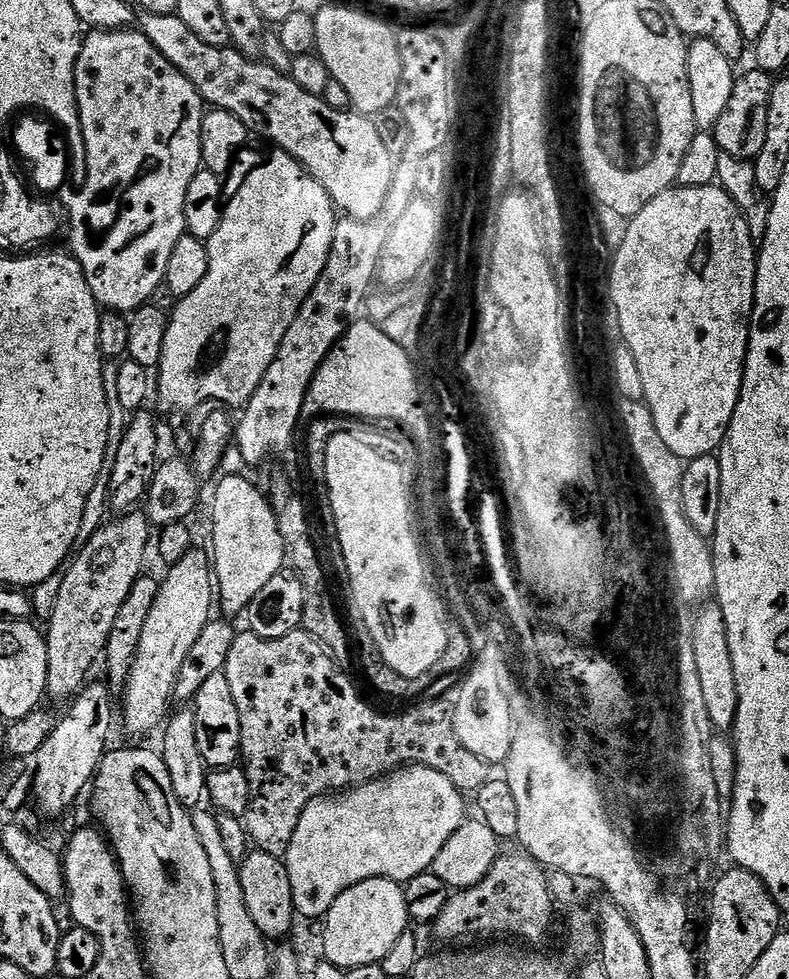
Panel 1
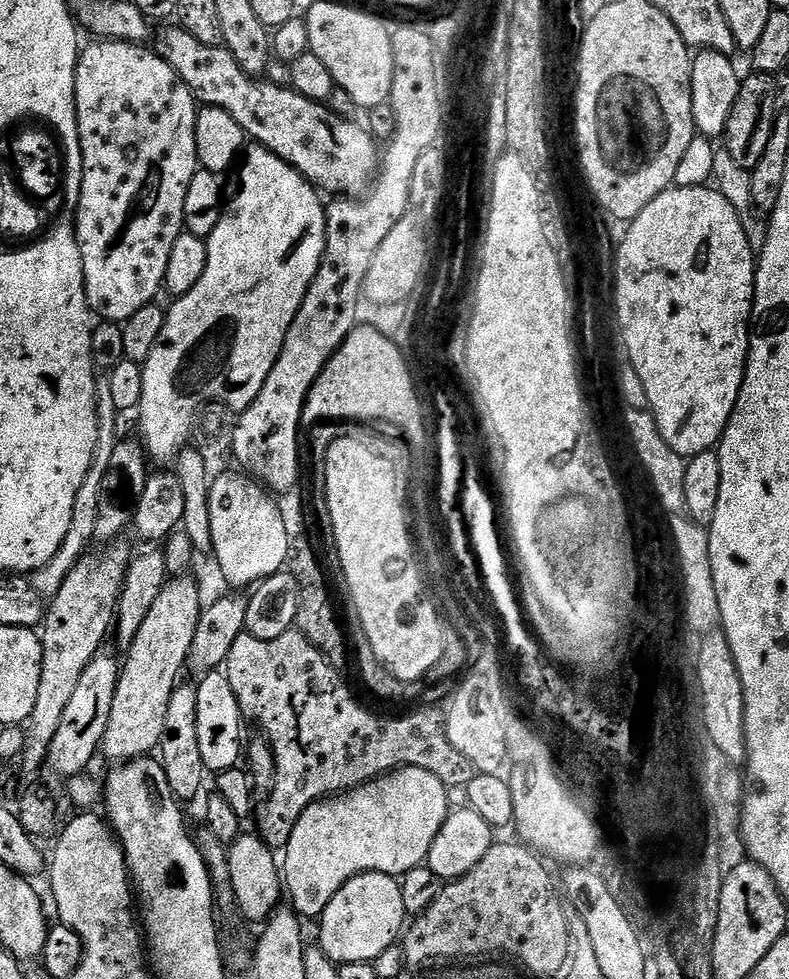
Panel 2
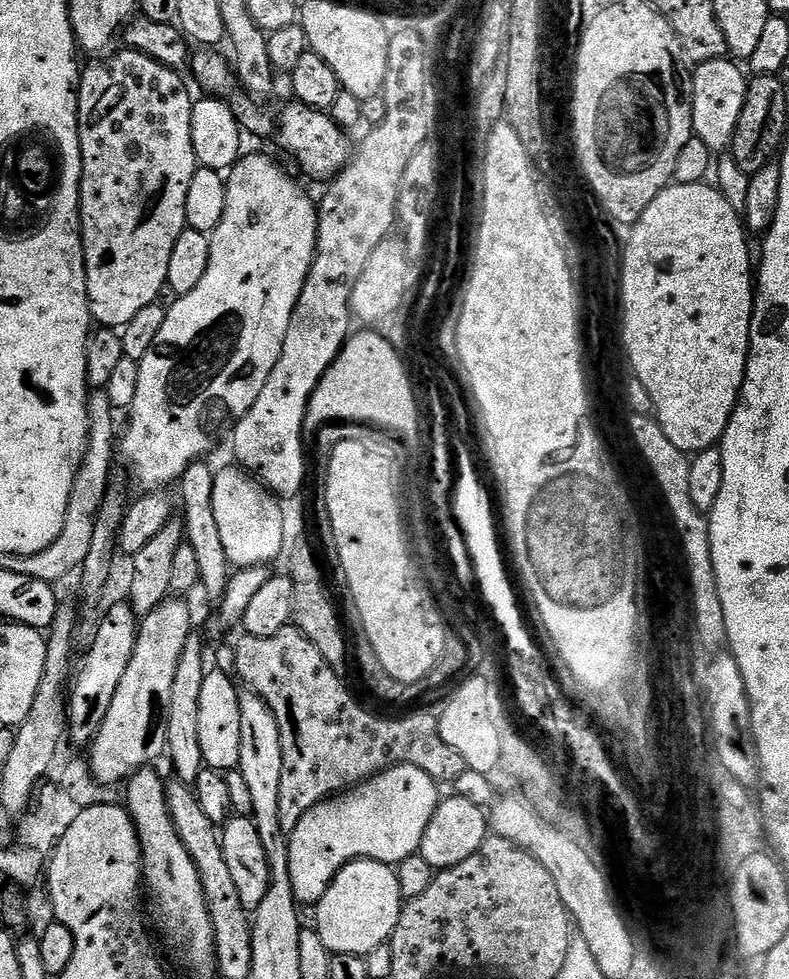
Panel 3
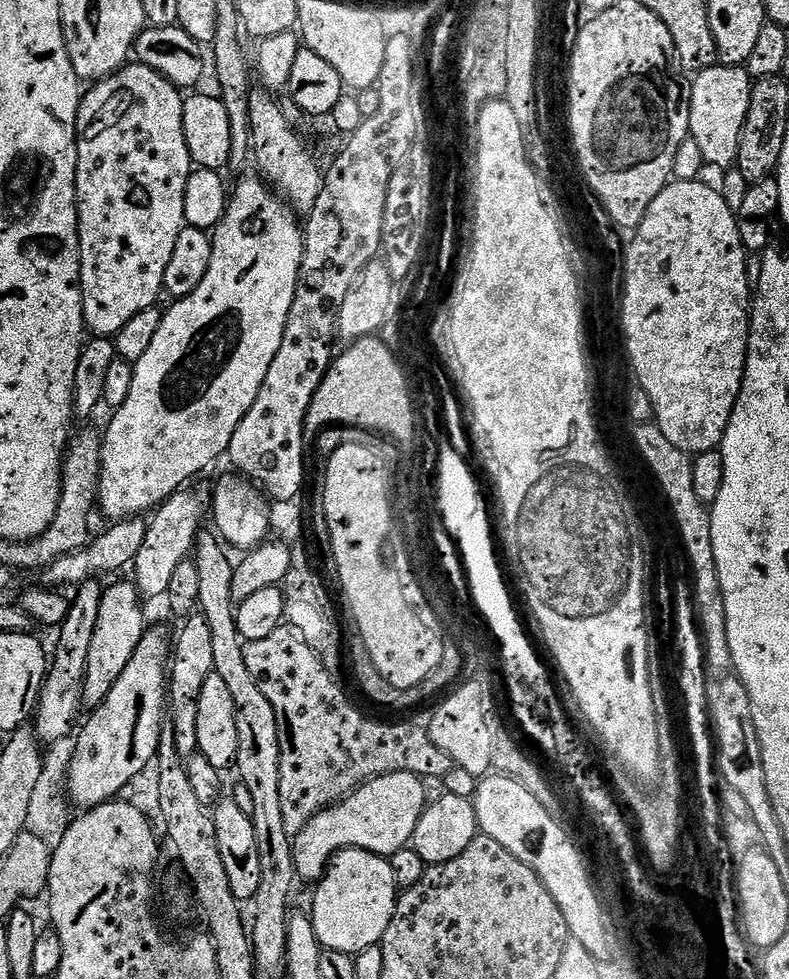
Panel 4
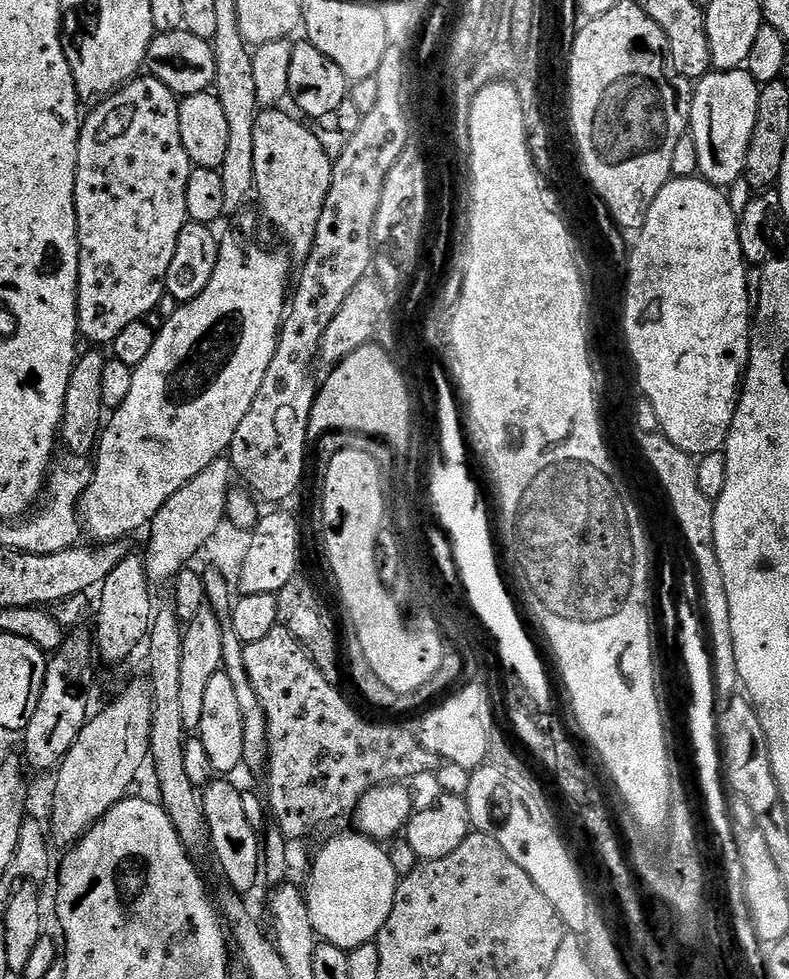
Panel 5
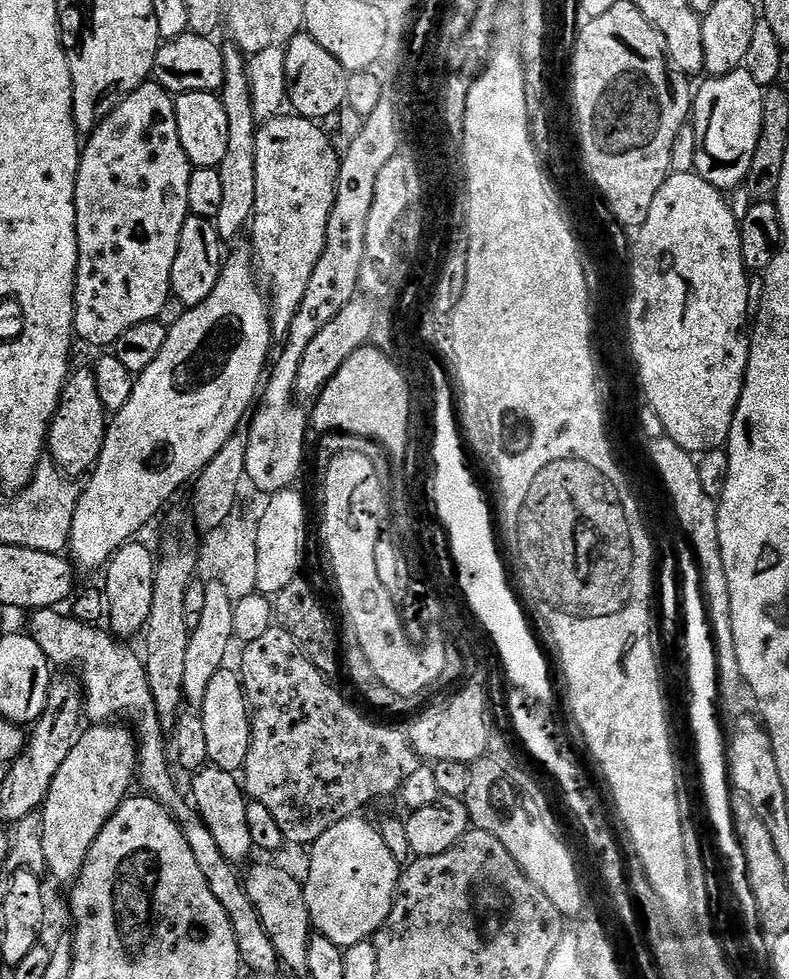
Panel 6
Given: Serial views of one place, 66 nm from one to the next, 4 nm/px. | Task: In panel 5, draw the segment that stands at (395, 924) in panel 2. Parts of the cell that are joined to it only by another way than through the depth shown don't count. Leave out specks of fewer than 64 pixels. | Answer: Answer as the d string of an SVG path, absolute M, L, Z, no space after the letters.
M355 830L326 841L312 864L306 887L310 922L317 937L345 950L373 943L396 904L397 883L388 853L377 841Z

